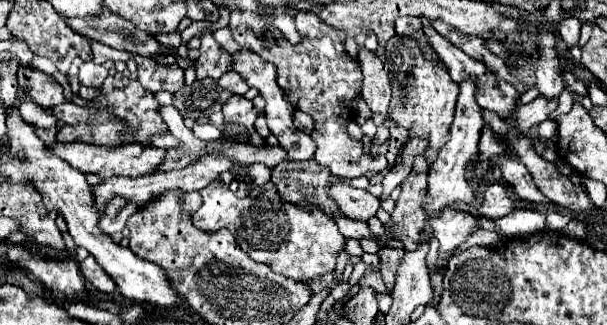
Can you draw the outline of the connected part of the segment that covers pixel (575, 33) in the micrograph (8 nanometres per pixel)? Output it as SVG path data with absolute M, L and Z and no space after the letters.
M565 19L559 25L559 35L567 41L567 47L573 47L579 41L579 31L581 31L581 21L575 19Z

